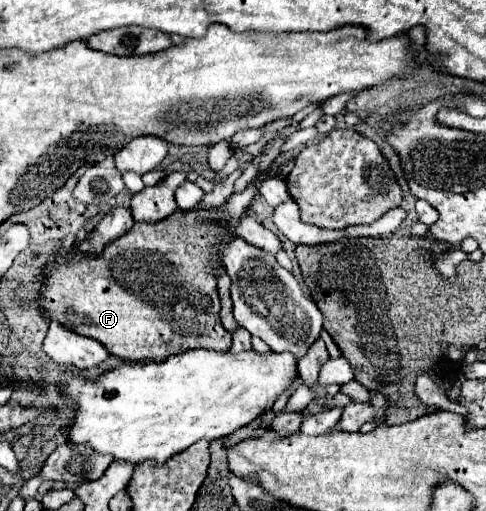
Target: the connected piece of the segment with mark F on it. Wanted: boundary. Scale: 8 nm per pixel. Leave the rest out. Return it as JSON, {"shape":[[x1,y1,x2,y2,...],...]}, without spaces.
{"shape":[[175,210,161,222,133,224,127,234,109,242,101,256,77,258,73,248,61,248,57,262,45,270,47,282,43,284,41,300,47,318,101,342,109,354,129,362,163,362,169,354,181,354,191,348,227,352,231,334,221,326,217,280,205,258,217,256,217,246,227,240,231,240,231,234,221,230,221,226,197,220,197,214]]}

